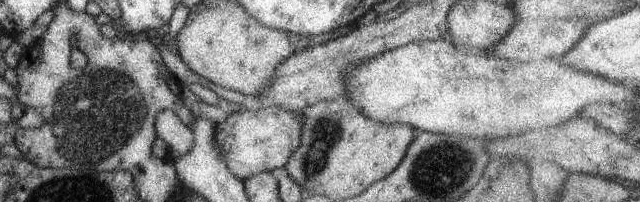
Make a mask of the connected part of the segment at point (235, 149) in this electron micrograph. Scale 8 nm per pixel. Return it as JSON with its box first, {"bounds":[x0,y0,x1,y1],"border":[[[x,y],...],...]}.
{"bounds":[213,106,301,184],"border":[[[276,106],[256,111],[241,109],[215,124],[213,134],[228,171],[246,184],[259,173],[276,173],[282,169],[289,155],[300,145],[300,126],[301,111],[296,109],[286,111]]]}

